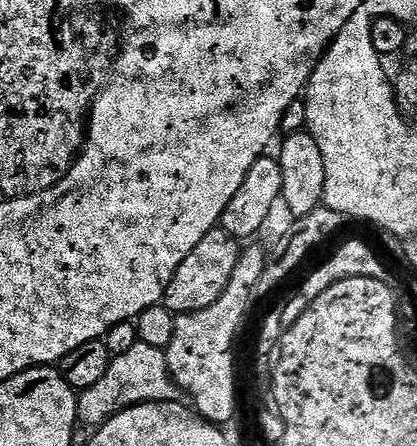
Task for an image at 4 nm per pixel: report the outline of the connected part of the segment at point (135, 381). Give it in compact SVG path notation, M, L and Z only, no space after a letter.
M138 342L128 352L113 355L107 375L94 387L84 390L77 399L78 421L83 425L100 428L127 407L151 402L177 402L177 382L171 376L165 351Z

